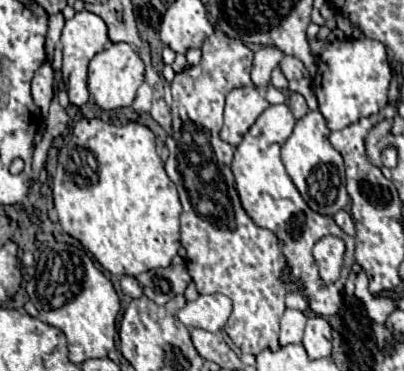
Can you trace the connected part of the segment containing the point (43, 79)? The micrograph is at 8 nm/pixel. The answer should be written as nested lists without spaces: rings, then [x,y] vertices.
[[[43,64],[35,72],[35,78],[31,84],[31,94],[33,94],[35,104],[41,108],[41,114],[47,116],[49,102],[53,98],[53,68],[49,64]]]

